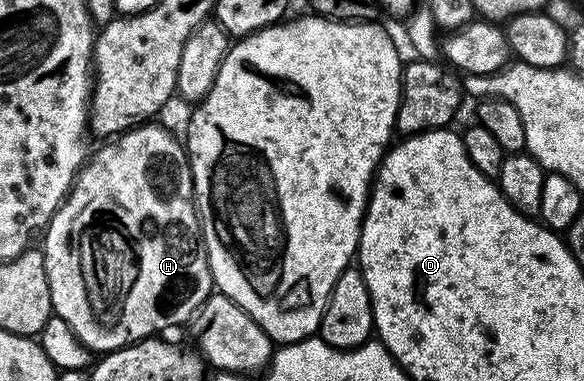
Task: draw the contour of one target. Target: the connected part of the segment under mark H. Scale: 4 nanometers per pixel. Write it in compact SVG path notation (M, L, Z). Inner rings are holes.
M149 121L137 125L131 131L123 132L113 138L100 152L93 154L72 182L72 187L64 202L53 213L48 223L48 230L42 236L42 250L46 261L46 277L50 281L50 301L55 315L62 317L66 325L74 333L76 340L92 353L107 353L138 343L141 339L153 338L157 333L164 333L167 327L176 327L179 323L187 324L192 314L196 312L213 294L214 284L208 258L204 252L204 244L200 237L200 216L196 214L196 200L192 193L192 170L188 164L188 152L185 144L180 143L164 127L155 127L155 122Z

